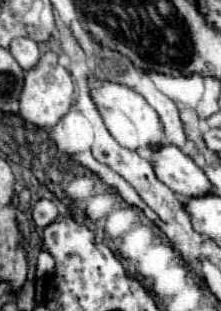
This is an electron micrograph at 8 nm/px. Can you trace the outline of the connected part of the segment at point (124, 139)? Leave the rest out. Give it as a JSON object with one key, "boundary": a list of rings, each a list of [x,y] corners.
{"boundary":[[[91,78],[91,98],[103,116],[103,122],[111,136],[125,148],[129,150],[155,150],[165,142],[163,134],[163,124],[159,122],[157,112],[147,104],[147,100],[131,90],[129,86],[119,86],[115,82],[99,82],[97,78]]]}

